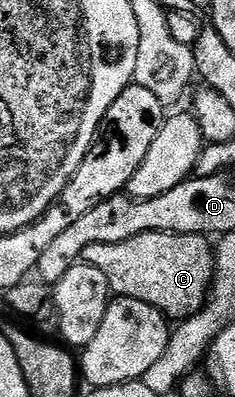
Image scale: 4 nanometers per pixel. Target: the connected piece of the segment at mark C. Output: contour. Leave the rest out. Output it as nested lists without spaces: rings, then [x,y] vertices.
[[[150,232],[134,236],[130,240],[122,240],[118,244],[90,244],[82,261],[102,271],[108,281],[108,289],[113,295],[142,300],[145,304],[158,308],[169,320],[183,320],[200,313],[213,289],[212,274],[217,273],[213,243],[203,234]]]

